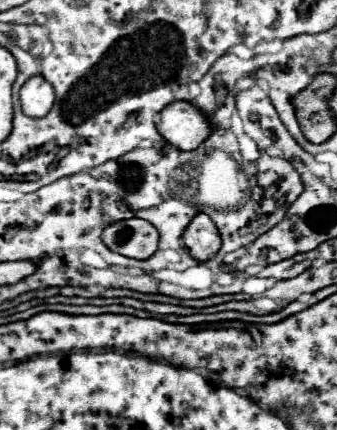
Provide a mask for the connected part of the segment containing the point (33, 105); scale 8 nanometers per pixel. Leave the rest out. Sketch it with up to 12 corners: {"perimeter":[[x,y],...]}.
{"perimeter":[[43,76],[23,84],[23,114],[43,118],[53,108],[55,92]]}

